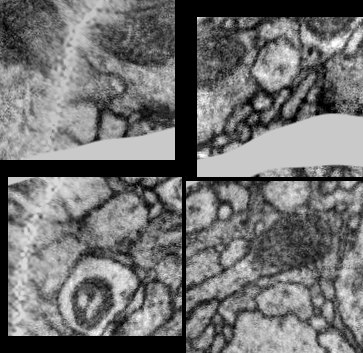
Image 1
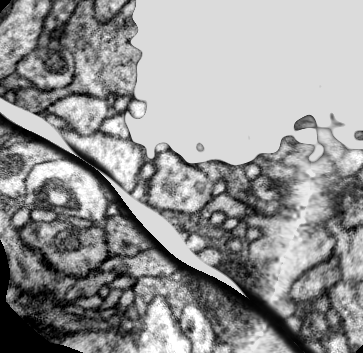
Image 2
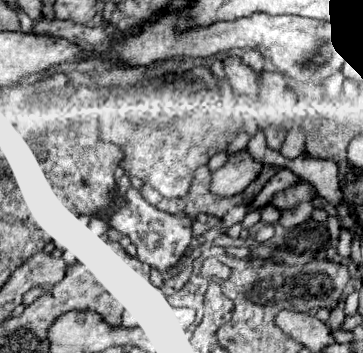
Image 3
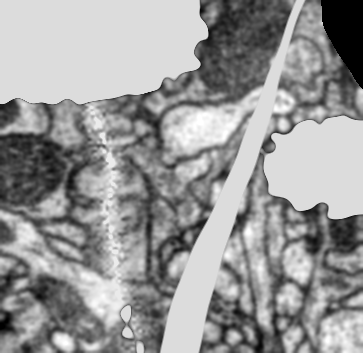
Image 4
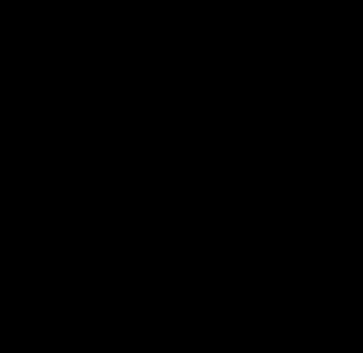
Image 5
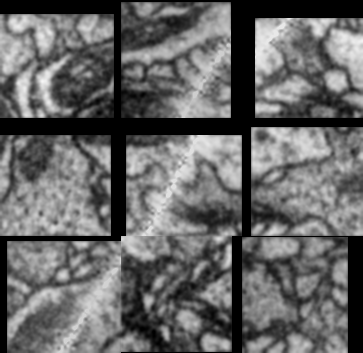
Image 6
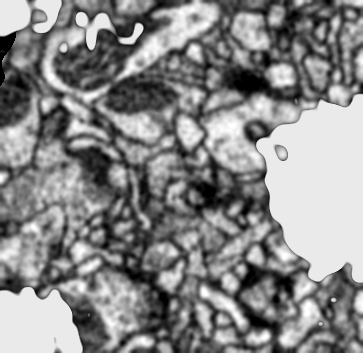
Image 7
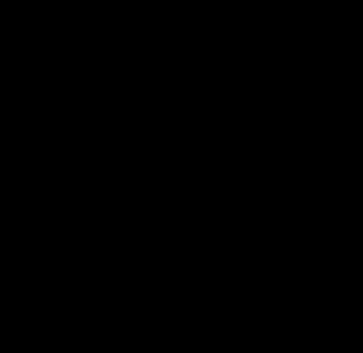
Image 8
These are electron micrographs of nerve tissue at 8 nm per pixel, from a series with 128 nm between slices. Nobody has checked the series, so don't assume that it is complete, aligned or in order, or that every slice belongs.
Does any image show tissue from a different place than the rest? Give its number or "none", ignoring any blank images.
4

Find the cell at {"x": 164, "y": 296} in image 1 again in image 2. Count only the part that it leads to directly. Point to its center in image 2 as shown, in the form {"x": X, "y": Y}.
{"x": 50, "y": 240}

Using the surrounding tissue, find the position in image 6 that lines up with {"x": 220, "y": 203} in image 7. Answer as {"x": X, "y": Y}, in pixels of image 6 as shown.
{"x": 216, "y": 215}

